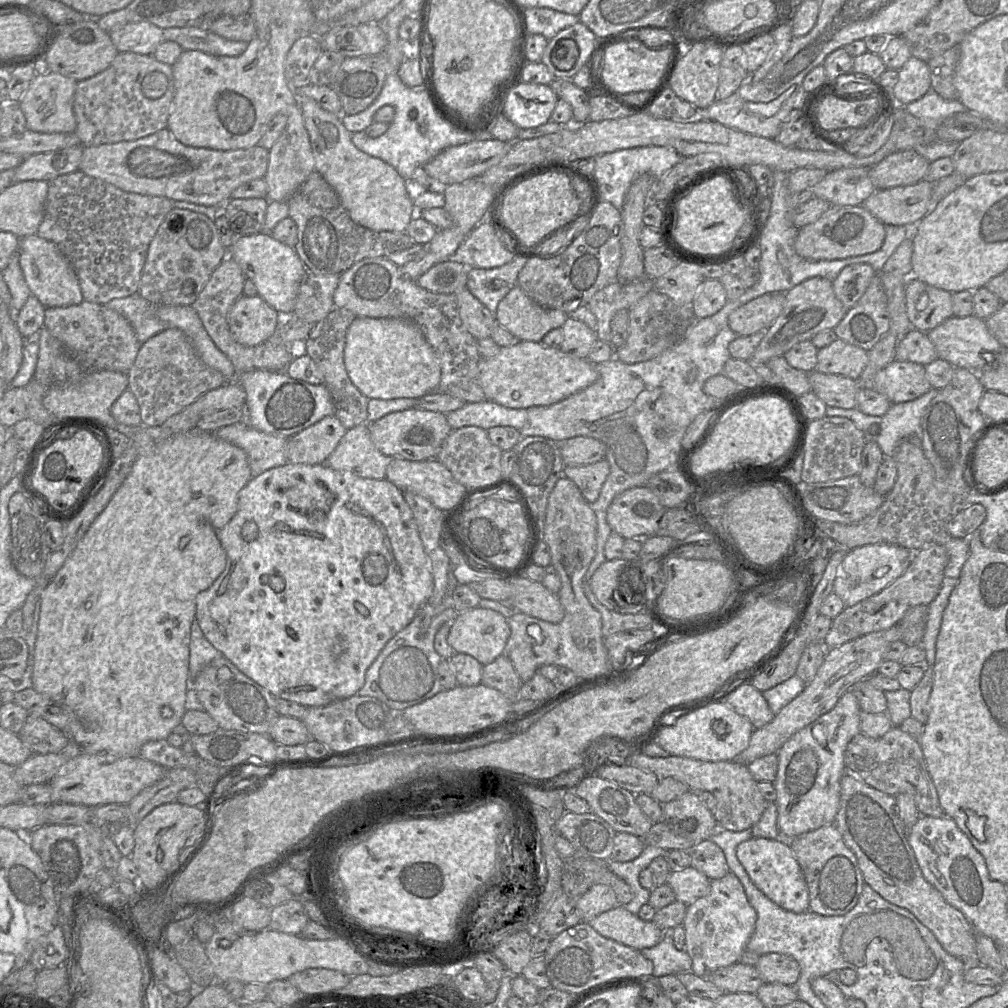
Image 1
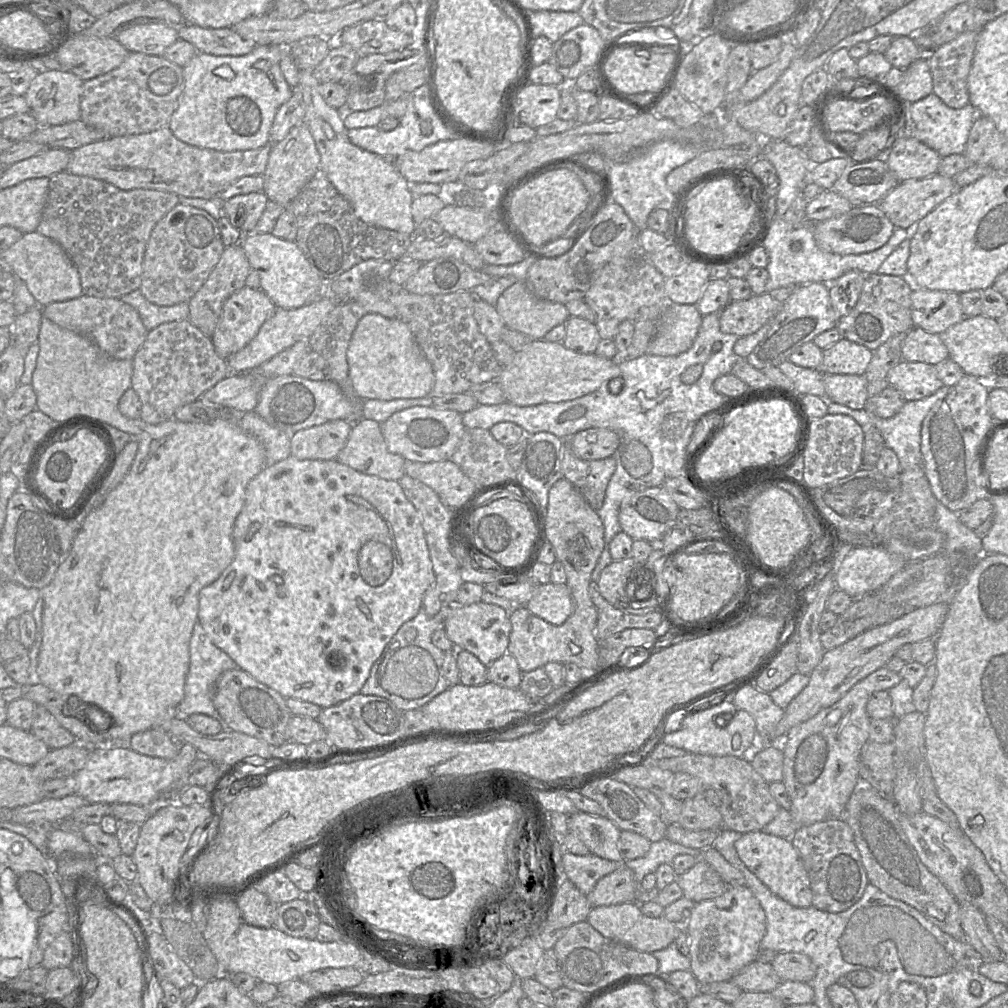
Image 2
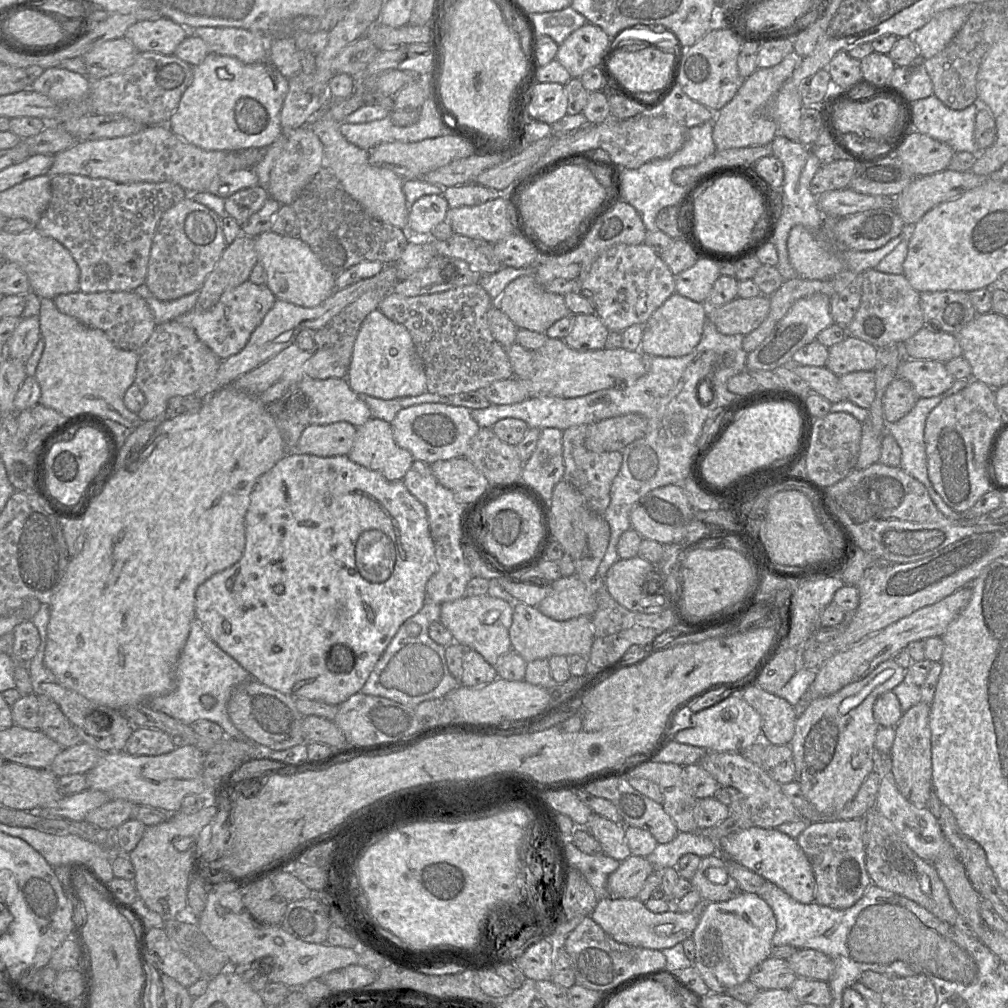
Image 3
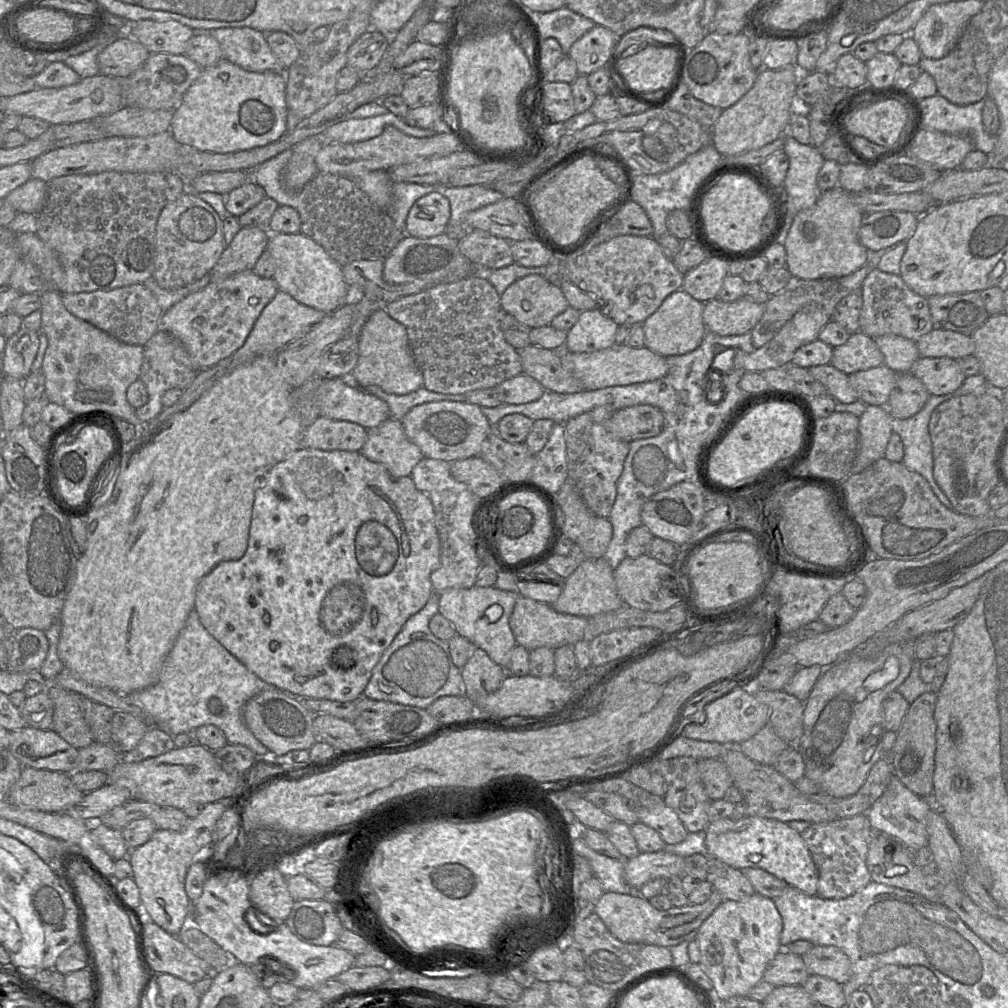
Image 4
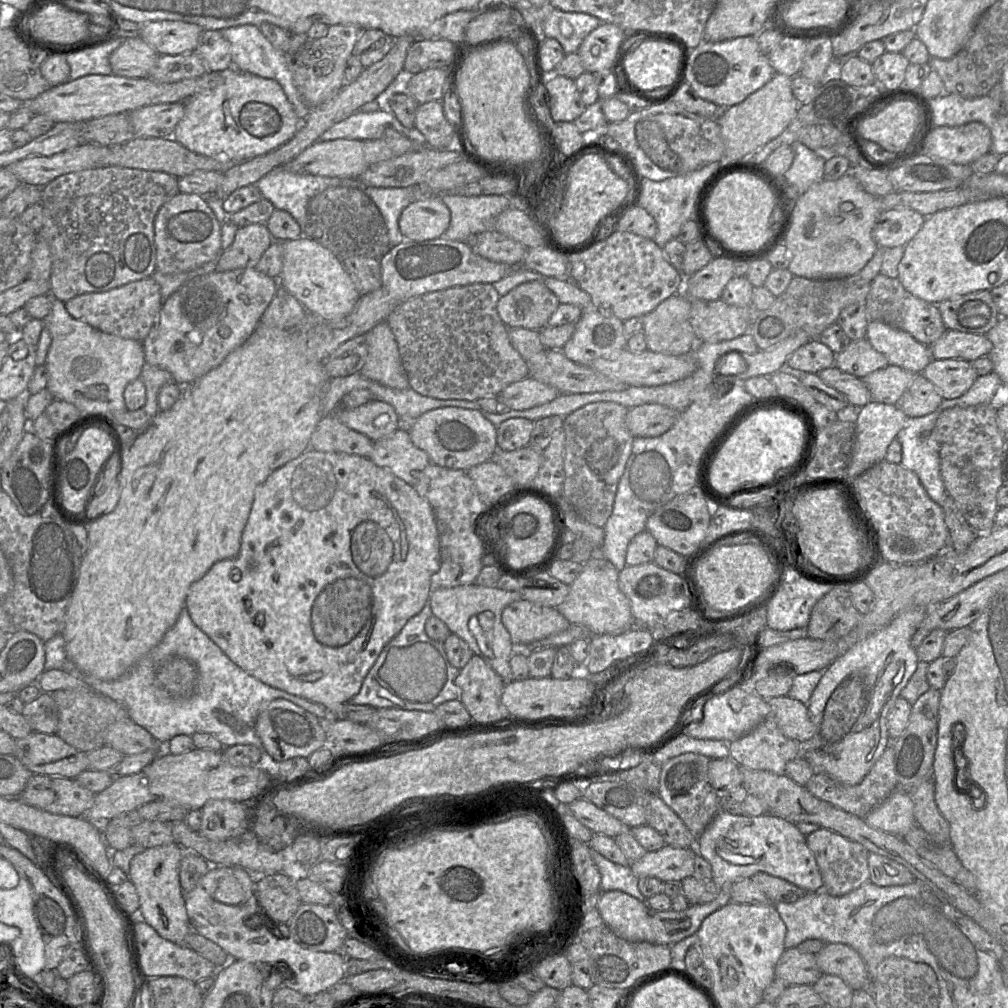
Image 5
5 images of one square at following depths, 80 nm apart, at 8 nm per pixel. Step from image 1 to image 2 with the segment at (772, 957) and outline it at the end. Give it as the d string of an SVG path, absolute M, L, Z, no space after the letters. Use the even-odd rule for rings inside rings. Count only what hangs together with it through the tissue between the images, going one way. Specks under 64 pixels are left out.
M779 953L771 964L782 981L808 983L816 973L816 966L811 958L802 953Z

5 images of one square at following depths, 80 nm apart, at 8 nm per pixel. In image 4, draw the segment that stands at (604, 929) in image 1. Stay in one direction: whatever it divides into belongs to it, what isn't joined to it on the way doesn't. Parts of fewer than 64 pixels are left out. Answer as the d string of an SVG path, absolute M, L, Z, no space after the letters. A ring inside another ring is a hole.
M712 890L709 899L702 904L688 904L659 911L642 896L604 892L595 905L594 913L602 920L610 933L620 941L669 948L686 940L694 940L701 924L724 901L719 892Z

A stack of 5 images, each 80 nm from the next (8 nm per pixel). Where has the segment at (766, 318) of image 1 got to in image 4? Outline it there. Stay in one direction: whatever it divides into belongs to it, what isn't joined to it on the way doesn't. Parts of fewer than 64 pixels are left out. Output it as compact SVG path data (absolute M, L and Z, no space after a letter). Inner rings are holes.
M743 297L734 302L713 299L703 303L703 323L706 331L719 336L742 335L761 319L764 305Z

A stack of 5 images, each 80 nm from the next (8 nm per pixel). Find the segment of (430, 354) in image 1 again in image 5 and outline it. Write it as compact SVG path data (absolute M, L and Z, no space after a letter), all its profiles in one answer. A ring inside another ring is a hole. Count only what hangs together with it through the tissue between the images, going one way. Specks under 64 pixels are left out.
M382 321L365 335L368 354L359 373L390 388L399 390L409 388L395 336L389 325Z

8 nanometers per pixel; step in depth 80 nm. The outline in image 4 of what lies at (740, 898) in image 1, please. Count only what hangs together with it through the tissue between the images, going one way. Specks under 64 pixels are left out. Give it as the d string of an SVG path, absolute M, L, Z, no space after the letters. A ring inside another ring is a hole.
M754 894L747 900L725 900L701 924L695 936L700 951L700 966L713 983L711 994L723 1002L731 997L747 997L749 991L763 979L768 964L780 952L780 937L783 930L782 918L773 900Z

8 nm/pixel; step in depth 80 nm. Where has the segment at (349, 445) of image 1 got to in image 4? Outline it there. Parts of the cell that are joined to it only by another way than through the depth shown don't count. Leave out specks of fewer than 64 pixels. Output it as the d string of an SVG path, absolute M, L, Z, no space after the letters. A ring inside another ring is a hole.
M387 419L367 430L367 439L359 451L369 461L383 465L395 478L410 477L424 455L406 436L401 422Z

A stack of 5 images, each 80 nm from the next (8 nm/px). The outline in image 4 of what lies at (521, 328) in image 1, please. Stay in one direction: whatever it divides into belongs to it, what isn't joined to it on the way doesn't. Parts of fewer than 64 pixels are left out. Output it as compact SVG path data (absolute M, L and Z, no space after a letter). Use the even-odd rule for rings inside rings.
M528 275L513 282L500 298L504 313L529 328L548 326L569 305L558 284L541 275Z

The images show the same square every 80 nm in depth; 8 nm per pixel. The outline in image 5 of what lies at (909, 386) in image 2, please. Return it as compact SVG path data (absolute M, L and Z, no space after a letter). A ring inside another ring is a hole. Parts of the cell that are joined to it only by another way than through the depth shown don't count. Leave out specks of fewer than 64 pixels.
M933 359L921 374L934 385L943 399L955 399L962 396L978 377L971 363L962 359Z

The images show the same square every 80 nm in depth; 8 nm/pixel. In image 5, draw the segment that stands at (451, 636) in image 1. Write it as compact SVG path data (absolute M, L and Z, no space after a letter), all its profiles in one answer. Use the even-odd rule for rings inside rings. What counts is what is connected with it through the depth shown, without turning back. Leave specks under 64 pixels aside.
M472 583L434 589L430 594L429 604L432 614L443 621L451 633L463 639L473 653L483 658L504 682L509 682L513 681L509 660L516 652L516 646L502 623L501 614L507 605L521 599L522 596L517 591L483 587Z

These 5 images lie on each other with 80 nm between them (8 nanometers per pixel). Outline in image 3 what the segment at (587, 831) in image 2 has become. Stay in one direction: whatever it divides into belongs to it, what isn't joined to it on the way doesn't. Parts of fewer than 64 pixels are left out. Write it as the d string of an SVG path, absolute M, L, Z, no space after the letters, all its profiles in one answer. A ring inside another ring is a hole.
M592 813L585 828L601 844L604 854L620 862L631 856L626 842L625 825L615 823L599 814Z

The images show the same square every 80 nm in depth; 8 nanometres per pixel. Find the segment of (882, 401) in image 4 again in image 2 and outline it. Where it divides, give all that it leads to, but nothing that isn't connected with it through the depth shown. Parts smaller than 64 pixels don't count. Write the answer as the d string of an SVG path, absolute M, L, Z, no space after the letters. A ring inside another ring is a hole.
M824 375L824 387L828 401L853 410L864 409L868 393L865 375Z

